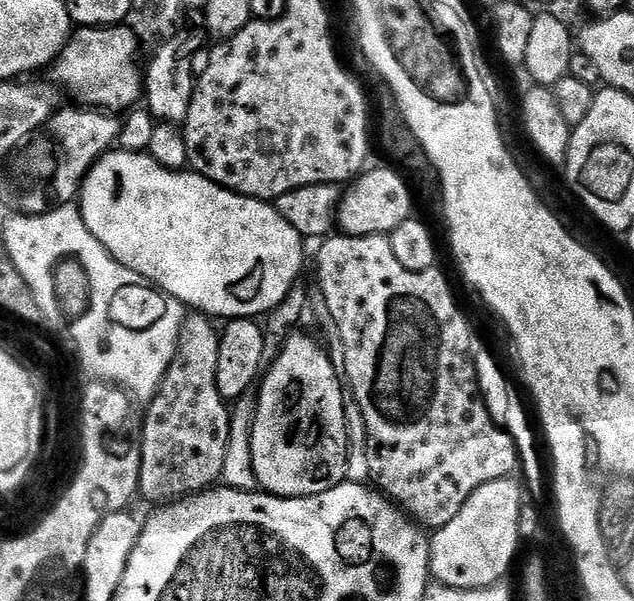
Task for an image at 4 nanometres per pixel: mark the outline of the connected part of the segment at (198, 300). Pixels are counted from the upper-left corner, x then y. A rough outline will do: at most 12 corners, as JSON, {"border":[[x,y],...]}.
{"border":[[116,148],[77,204],[93,239],[212,319],[300,280],[274,204]]}

